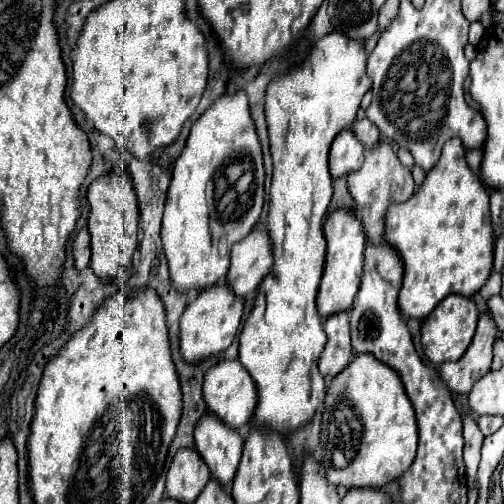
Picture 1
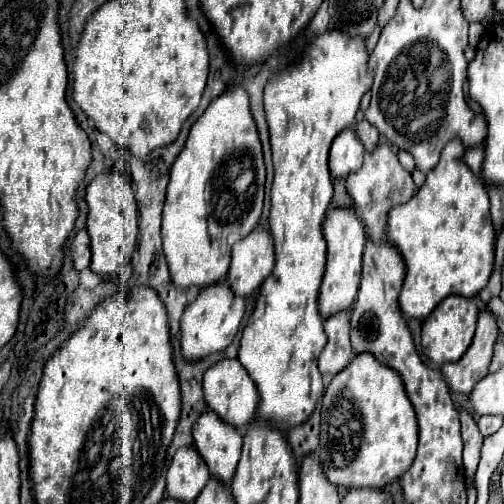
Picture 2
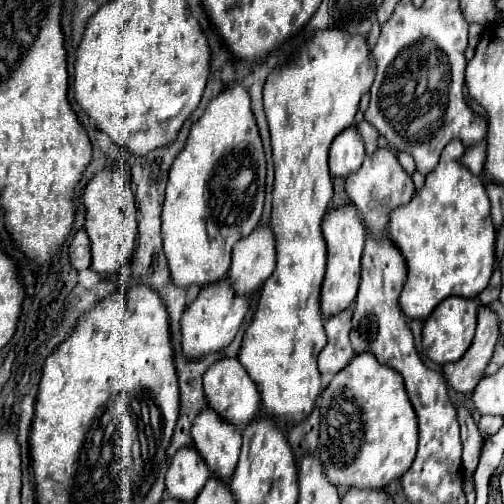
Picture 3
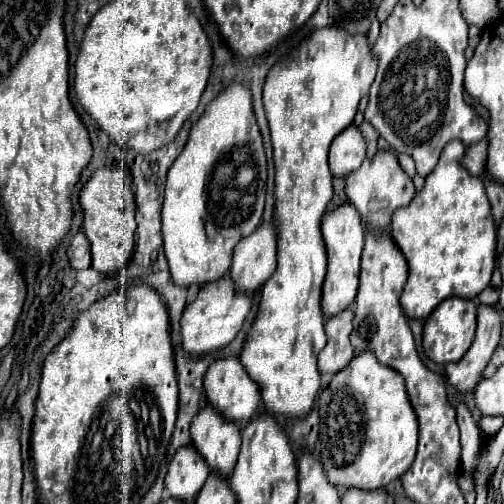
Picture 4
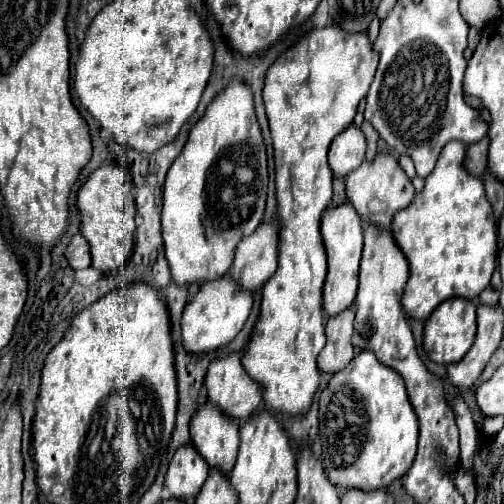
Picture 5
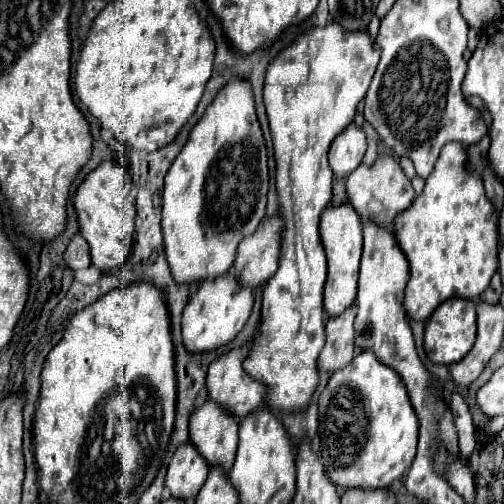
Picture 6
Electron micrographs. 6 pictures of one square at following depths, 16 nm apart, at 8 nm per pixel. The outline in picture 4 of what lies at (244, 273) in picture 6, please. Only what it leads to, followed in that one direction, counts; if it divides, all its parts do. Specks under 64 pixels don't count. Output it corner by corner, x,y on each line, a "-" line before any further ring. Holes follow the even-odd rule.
260,224
248,238
242,238
236,244
230,276
238,290
254,292
274,274
278,264
276,242
276,226

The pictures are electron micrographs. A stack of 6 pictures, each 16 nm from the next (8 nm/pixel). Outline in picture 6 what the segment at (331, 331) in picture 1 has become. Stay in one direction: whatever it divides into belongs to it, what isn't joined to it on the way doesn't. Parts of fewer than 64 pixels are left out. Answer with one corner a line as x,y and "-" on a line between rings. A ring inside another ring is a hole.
352,304
342,316
328,318
326,322
326,344
318,356
318,368
326,372
334,372
346,368
358,348
354,344
354,320
356,320
356,304

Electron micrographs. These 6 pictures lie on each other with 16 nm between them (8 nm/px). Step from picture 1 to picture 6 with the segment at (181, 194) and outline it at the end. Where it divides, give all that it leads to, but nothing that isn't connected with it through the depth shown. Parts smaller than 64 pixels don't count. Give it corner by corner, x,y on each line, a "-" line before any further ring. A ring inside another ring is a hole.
232,78
206,108
202,120
192,128
182,152
172,162
162,194
162,234
166,260
176,282
202,282
228,272
234,264
238,244
250,236
266,214
268,194
268,152
258,126
252,84
246,78

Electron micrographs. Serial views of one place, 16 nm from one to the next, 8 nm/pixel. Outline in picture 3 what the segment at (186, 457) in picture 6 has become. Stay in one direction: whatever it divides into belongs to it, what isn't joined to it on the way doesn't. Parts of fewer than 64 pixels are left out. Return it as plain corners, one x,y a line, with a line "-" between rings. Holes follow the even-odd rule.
180,448
180,452
176,452
170,462
166,474
166,490
170,492
172,498
190,502
198,496
208,476
210,470
204,464
204,458
196,452
196,448

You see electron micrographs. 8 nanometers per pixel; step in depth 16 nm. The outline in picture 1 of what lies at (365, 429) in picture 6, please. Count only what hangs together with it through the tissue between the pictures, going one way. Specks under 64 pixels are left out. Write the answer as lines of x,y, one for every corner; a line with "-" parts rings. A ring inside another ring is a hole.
358,354
326,390
320,434
320,462
324,466
326,480
334,486
346,488
382,488
384,484
400,478
412,466
416,444
416,418
404,386
400,384
400,376
392,372
392,368
380,364
372,354

